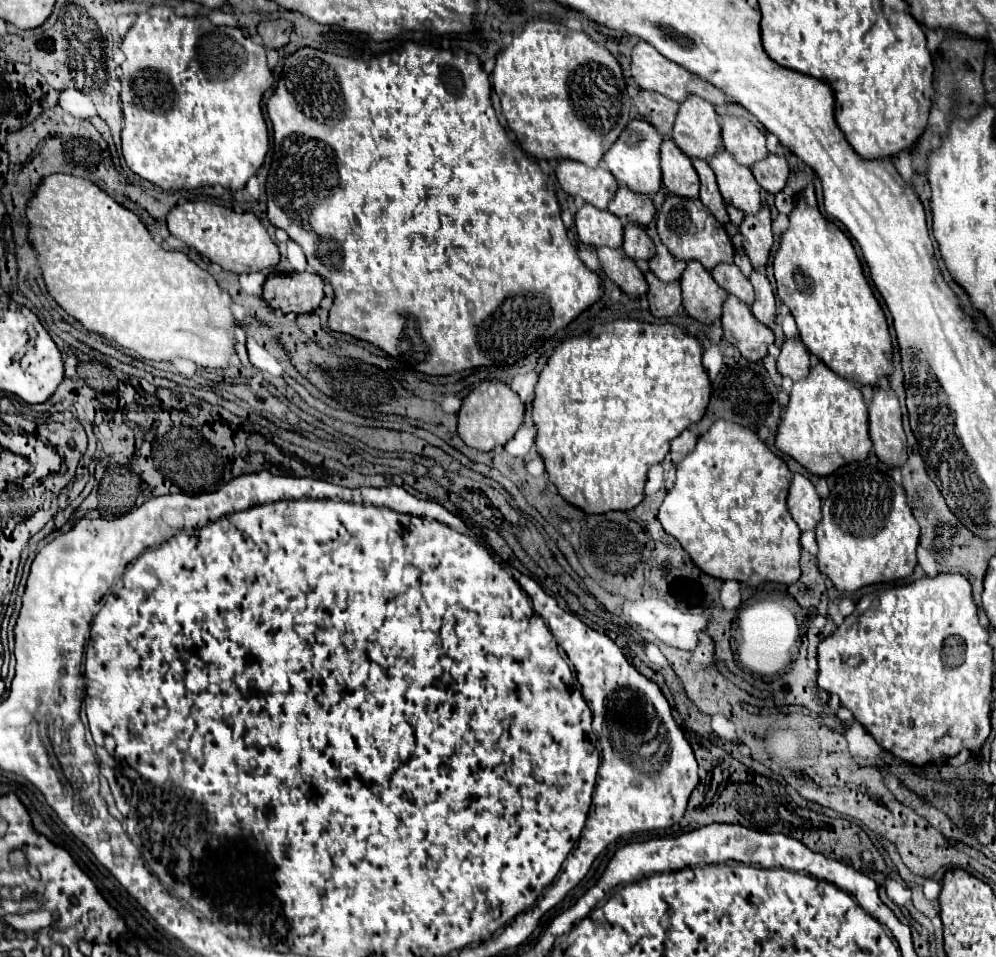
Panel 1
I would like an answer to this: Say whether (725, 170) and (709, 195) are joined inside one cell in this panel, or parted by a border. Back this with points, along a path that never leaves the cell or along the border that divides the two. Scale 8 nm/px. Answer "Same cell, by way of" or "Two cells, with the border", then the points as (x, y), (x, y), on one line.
Two cells, with the border (709, 162), (709, 166), (715, 173), (720, 193), (722, 194), (723, 200), (727, 203), (727, 205)

